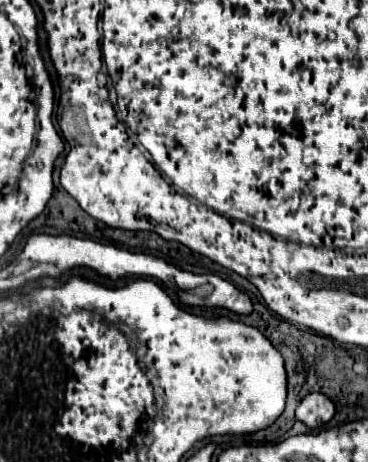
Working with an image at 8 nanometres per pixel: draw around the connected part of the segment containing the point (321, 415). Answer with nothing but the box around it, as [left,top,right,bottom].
[297,392,335,430]

